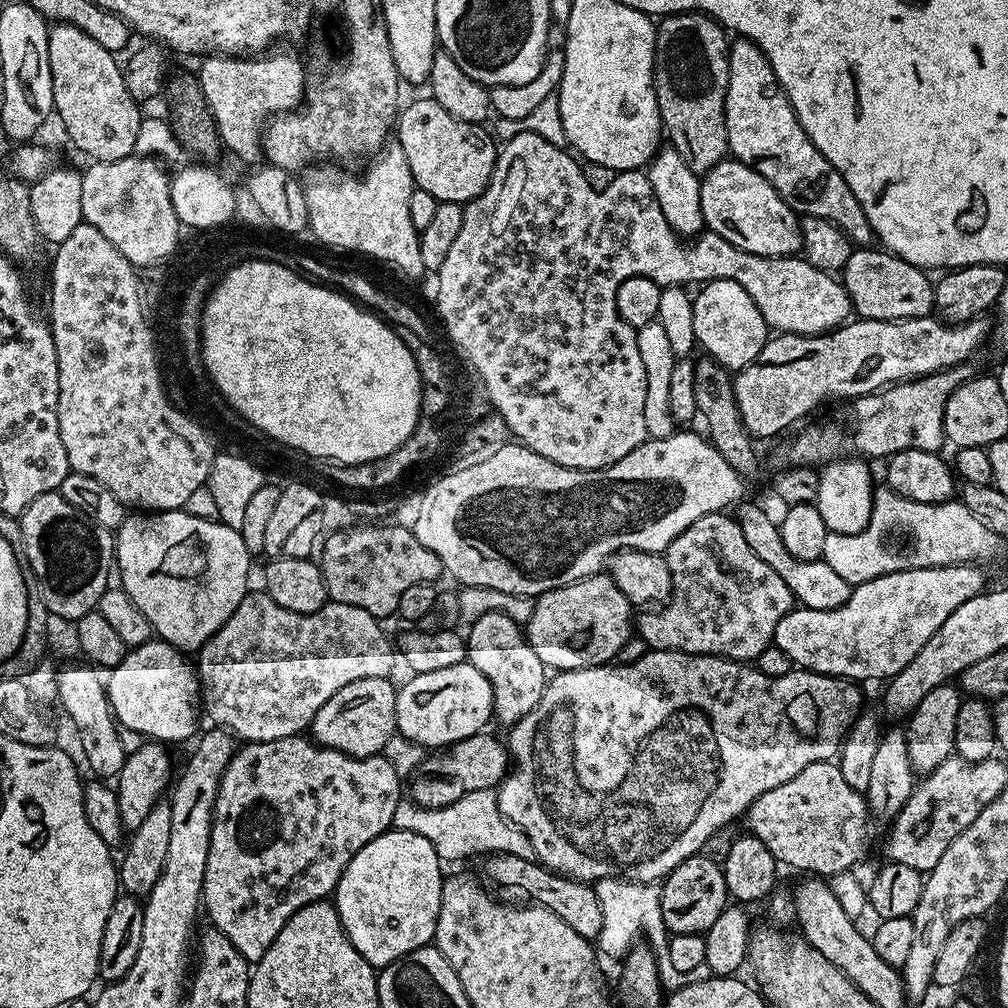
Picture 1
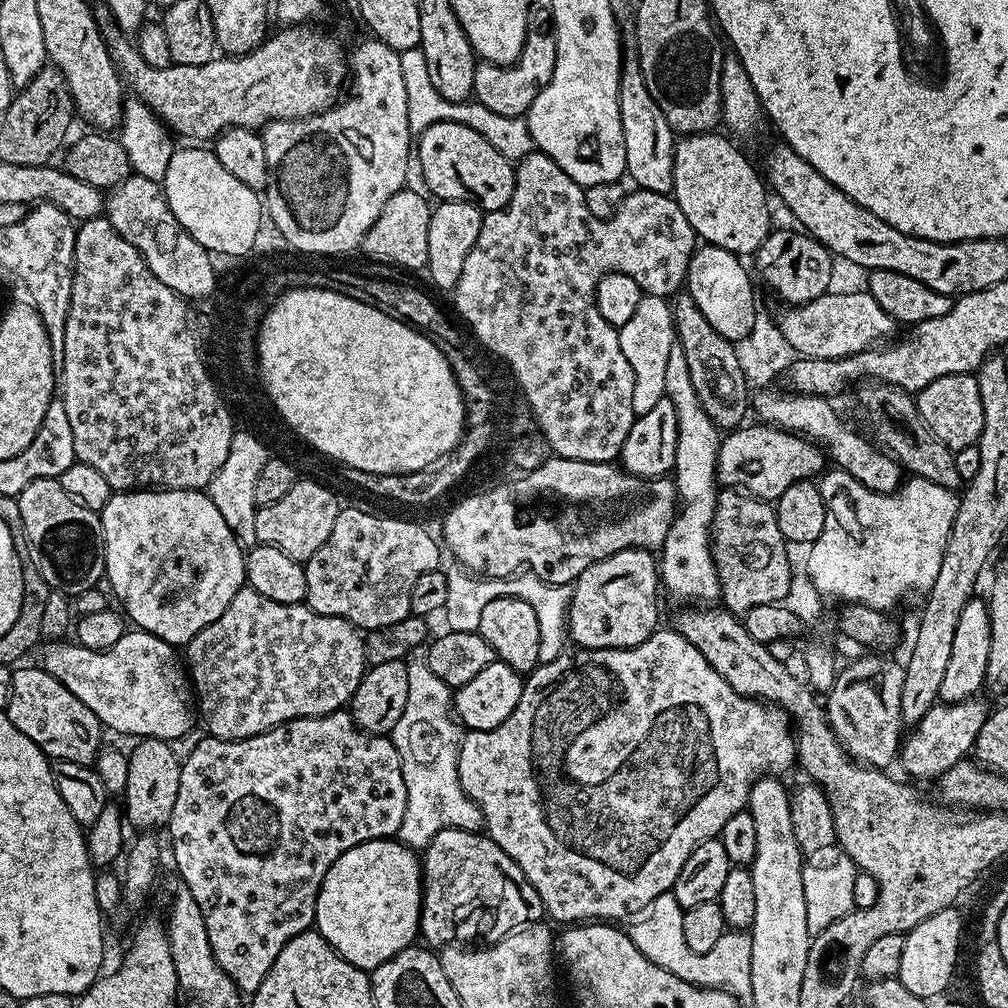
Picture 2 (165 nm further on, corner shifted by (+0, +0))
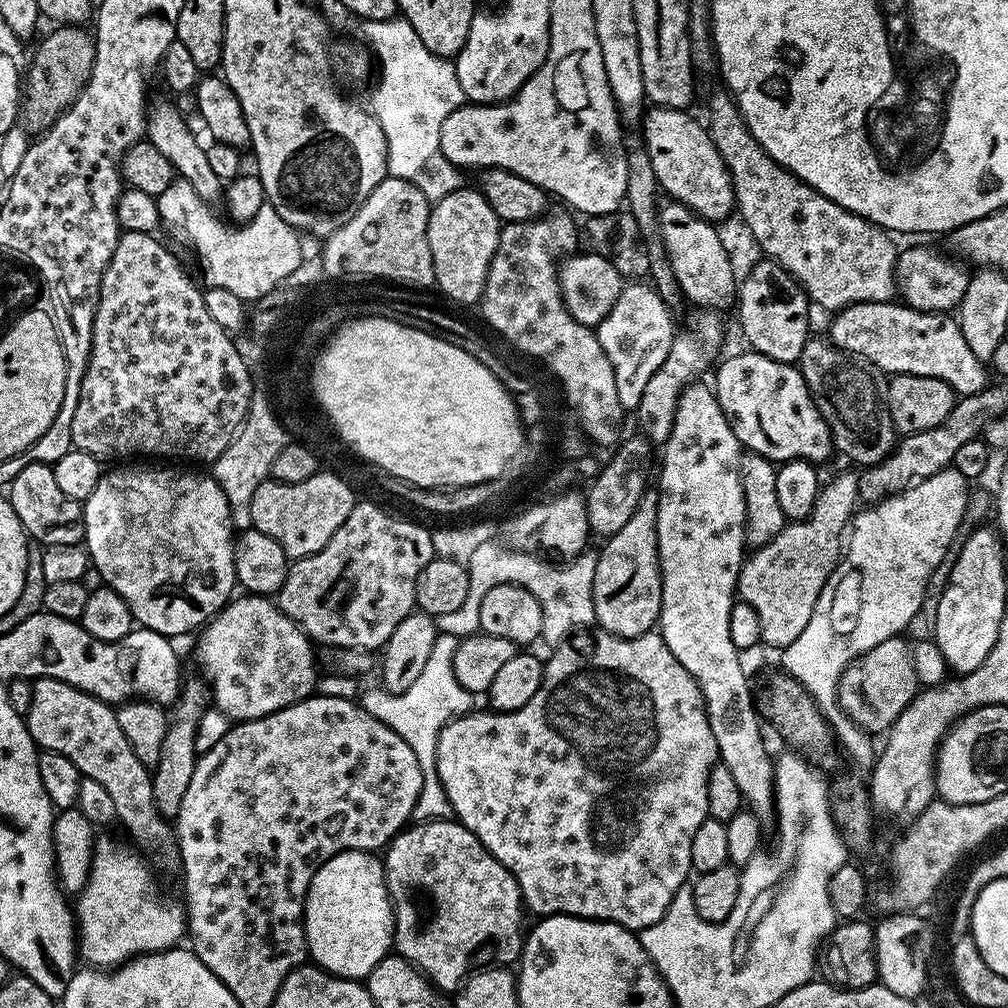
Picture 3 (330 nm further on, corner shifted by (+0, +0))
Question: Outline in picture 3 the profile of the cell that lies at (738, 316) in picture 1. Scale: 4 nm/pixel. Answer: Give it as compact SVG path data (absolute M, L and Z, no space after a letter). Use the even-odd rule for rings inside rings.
M666 202L659 205L662 241L668 251L670 266L677 278L681 293L704 310L716 310L738 292L738 272L732 269L732 260L724 249L724 240L716 233L717 225L703 220L684 204Z

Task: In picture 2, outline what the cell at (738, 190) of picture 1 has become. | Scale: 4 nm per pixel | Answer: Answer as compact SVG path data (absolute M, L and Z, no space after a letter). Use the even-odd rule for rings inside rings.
M715 131L699 132L697 136L681 135L676 140L671 195L678 202L682 214L686 214L686 222L690 222L701 241L725 248L744 258L747 257L747 252L748 255L755 254L760 248L760 243L773 231L774 223L772 224L772 216L768 213L769 193L761 173L760 176L756 173L755 166L735 148L737 145L727 135L716 135Z

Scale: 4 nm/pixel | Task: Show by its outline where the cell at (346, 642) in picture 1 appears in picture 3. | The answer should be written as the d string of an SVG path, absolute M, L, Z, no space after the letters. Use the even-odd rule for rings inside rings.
M251 594L237 595L208 621L199 636L196 660L204 671L203 679L210 685L211 703L219 712L226 714L229 721L257 720L266 714L297 704L299 700L305 700L317 691L317 649L308 635L280 609L275 599Z

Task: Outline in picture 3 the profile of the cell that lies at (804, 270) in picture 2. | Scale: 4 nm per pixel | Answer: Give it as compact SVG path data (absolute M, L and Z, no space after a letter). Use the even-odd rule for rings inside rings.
M760 258L760 261L749 270L743 273L742 279L738 284L738 301L736 312L740 315L738 327L740 328L747 347L753 352L760 352L766 358L774 358L783 364L796 364L800 359L804 343L810 338L808 332L808 308L810 301L804 292L804 287L797 282L781 264L767 258Z

